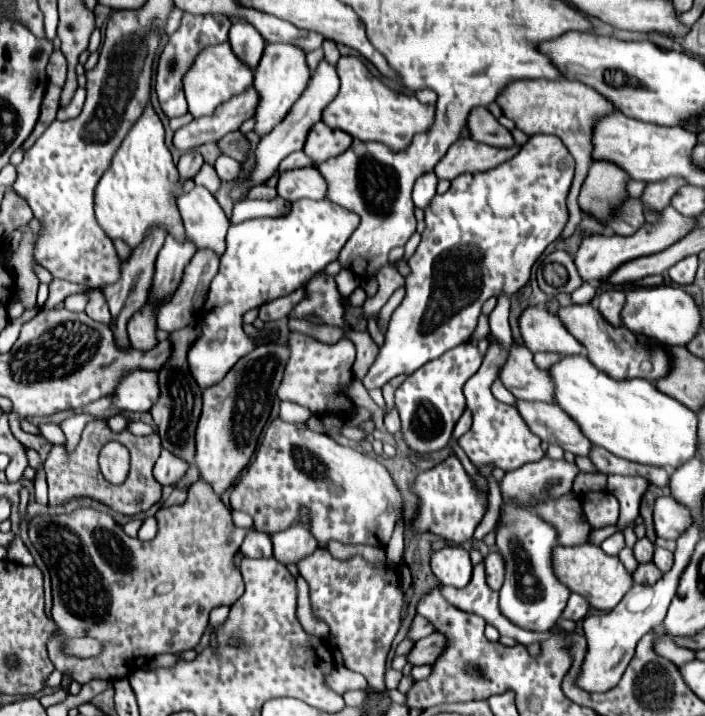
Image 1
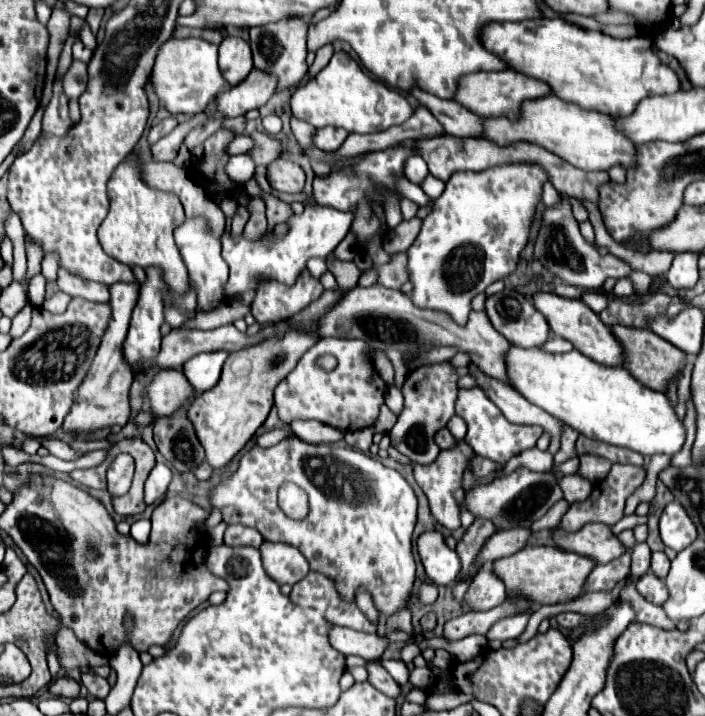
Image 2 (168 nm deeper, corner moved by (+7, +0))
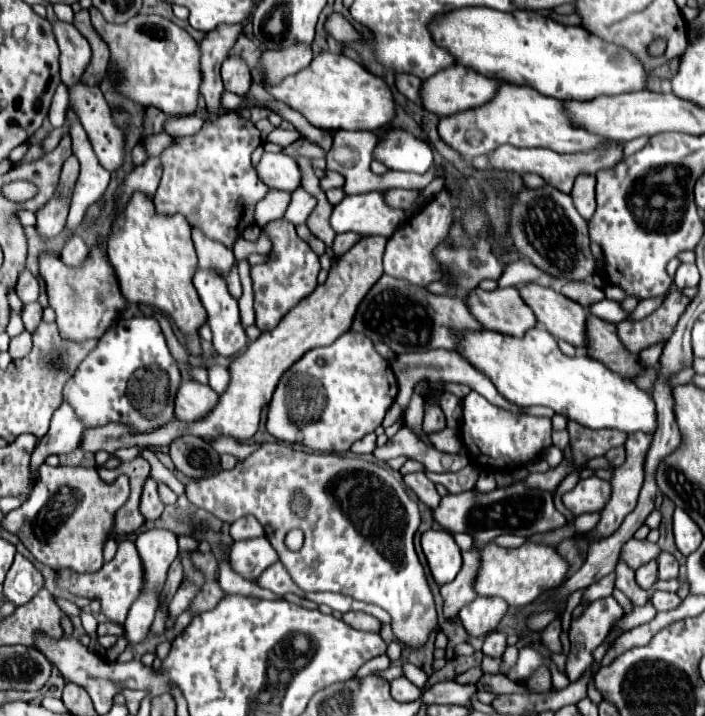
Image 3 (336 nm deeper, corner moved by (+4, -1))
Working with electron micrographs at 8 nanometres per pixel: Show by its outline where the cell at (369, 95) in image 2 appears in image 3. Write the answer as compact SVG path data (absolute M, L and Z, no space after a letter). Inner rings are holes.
M319 53L305 69L285 77L277 85L265 85L265 91L275 101L299 111L319 129L377 131L395 117L393 95L385 81L341 53Z

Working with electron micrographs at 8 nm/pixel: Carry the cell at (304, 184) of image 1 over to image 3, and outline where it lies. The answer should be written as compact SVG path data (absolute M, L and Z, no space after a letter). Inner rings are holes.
M263 153L261 161L255 167L259 179L269 185L269 189L281 189L293 193L301 185L301 175L299 167L293 157L285 153Z

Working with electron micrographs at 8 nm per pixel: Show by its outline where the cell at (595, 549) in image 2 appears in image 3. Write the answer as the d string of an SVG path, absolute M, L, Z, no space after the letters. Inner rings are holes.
M629 539L623 549L621 549L621 559L627 561L627 565L631 565L631 569L639 569L641 565L657 559L661 555L661 549L657 543L649 543L639 541L639 539Z

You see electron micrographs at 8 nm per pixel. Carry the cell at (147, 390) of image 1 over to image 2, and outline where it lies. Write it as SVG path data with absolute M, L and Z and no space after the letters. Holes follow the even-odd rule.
M158 370L146 386L144 400L156 416L176 412L176 408L194 396L194 388L188 384L186 376L178 370Z

